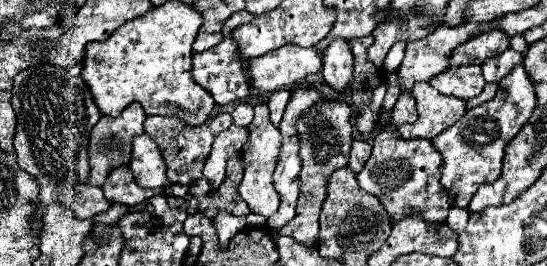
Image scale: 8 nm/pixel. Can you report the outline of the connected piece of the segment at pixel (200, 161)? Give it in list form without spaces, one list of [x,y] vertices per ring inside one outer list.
[[[220,112],[214,118],[208,118],[200,126],[188,126],[178,116],[148,116],[146,122],[144,122],[144,130],[156,142],[156,146],[160,148],[160,152],[164,156],[168,182],[180,184],[180,186],[188,186],[188,192],[192,196],[202,196],[202,194],[210,194],[212,192],[210,182],[202,174],[204,162],[206,162],[206,158],[208,158],[208,154],[212,150],[214,138],[222,130],[226,130],[230,124],[232,124],[232,116],[228,112]]]

